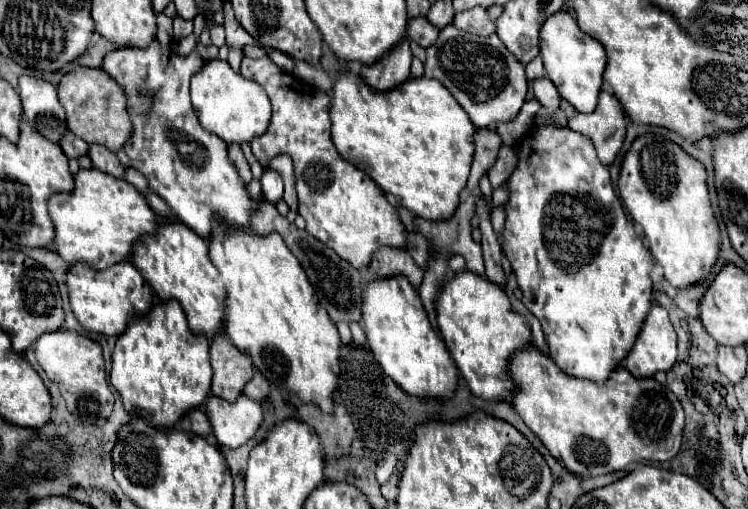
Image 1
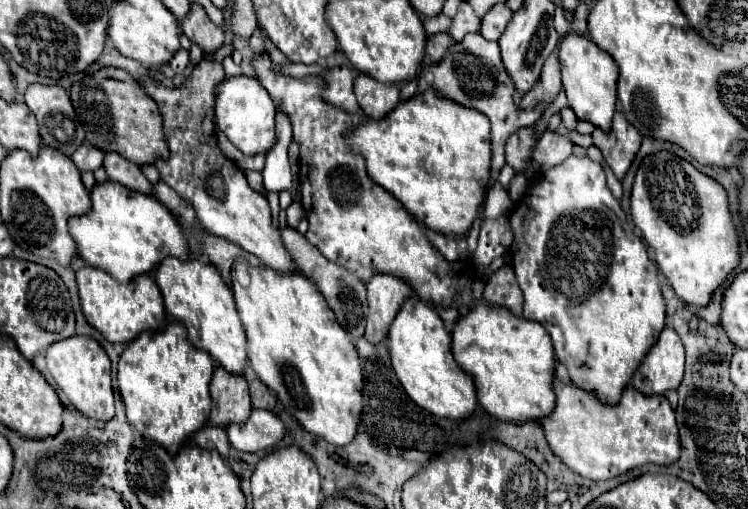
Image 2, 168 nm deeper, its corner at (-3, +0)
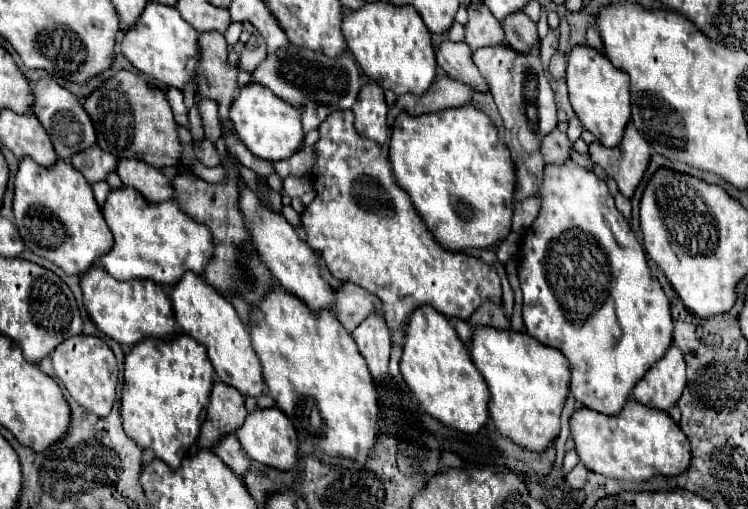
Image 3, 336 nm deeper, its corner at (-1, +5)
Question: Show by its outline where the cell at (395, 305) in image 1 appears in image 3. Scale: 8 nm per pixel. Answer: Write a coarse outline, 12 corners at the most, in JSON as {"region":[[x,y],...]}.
{"region":[[430,305],[406,323],[400,371],[424,411],[474,435],[488,385]]}

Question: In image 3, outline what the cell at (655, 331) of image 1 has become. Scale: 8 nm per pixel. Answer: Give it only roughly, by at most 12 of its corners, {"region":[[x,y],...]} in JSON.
{"region":[[672,345],[634,387],[646,407],[668,411],[684,387],[686,363]]}

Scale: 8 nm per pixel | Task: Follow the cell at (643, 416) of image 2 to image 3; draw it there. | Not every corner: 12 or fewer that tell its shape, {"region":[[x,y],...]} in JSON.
{"region":[[628,399],[578,407],[570,431],[590,471],[640,483],[688,469],[668,413]]}

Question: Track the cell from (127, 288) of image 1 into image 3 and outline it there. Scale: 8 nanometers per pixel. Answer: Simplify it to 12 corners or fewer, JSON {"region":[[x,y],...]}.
{"region":[[80,277],[96,327],[122,347],[176,335],[172,301],[152,279]]}

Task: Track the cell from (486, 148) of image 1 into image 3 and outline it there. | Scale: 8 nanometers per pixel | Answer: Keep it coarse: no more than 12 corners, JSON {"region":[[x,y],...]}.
{"region":[[554,129],[542,141],[544,161],[552,165],[570,159],[572,143]]}

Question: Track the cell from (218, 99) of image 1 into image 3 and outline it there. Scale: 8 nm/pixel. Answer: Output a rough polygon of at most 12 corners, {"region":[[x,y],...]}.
{"region":[[242,87],[230,107],[260,159],[302,149],[300,111],[268,87]]}

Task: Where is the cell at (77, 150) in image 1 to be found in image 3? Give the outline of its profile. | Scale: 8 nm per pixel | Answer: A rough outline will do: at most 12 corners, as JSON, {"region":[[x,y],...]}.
{"region":[[100,147],[72,157],[92,185],[116,171],[118,159]]}

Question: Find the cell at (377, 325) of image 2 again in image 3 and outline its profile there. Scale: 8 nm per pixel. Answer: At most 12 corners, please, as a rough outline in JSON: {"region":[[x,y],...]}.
{"region":[[372,313],[352,333],[374,379],[388,375],[390,329]]}

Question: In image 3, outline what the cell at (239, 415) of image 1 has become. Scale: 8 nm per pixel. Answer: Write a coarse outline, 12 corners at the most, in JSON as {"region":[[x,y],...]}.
{"region":[[278,409],[254,411],[236,431],[258,463],[290,471],[298,435]]}

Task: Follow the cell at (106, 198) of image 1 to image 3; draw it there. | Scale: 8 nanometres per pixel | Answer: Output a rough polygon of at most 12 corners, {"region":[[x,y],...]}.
{"region":[[132,187],[102,213],[114,279],[176,285],[214,257],[212,231]]}

